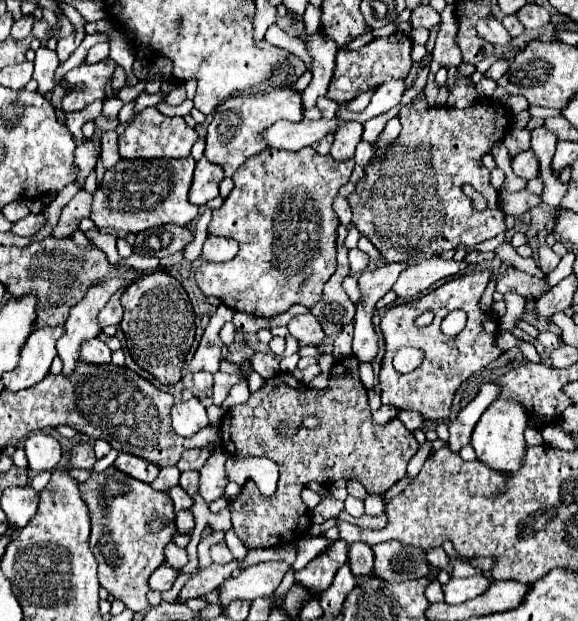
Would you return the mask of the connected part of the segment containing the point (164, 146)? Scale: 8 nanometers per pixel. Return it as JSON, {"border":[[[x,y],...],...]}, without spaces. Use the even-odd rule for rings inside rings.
{"border":[[[146,107],[144,111],[134,115],[124,133],[118,137],[118,147],[122,159],[156,159],[156,157],[182,159],[190,155],[190,149],[196,143],[196,139],[198,133],[190,129],[182,117],[166,117],[156,107]]]}

